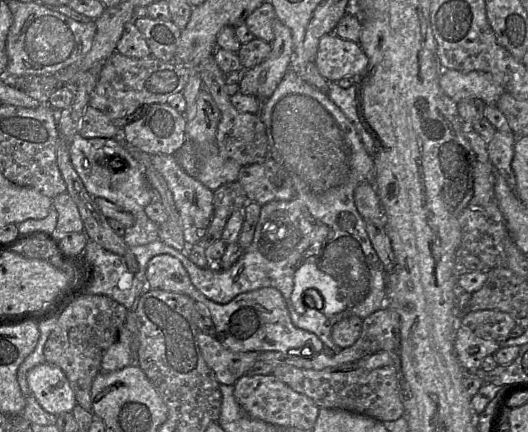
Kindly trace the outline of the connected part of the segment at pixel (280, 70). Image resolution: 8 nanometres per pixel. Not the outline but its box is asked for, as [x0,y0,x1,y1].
[239,19,293,99]

